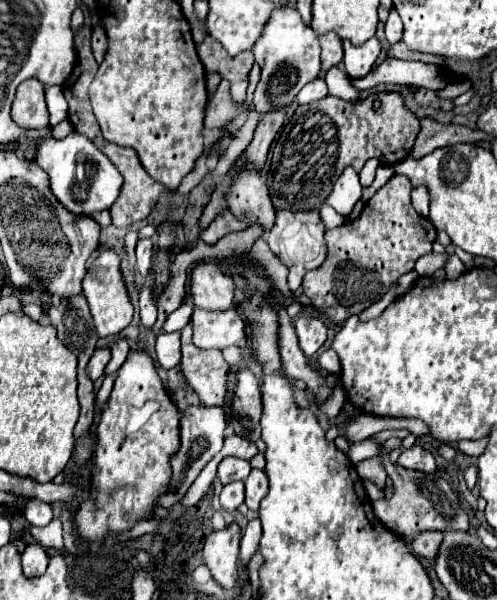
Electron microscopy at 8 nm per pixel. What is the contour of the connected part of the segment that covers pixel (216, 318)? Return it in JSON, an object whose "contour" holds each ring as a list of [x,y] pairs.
{"contour":[[[195,308],[191,314],[193,326],[193,344],[199,348],[217,348],[227,346],[245,346],[245,322],[235,308],[225,312],[207,312]]]}

